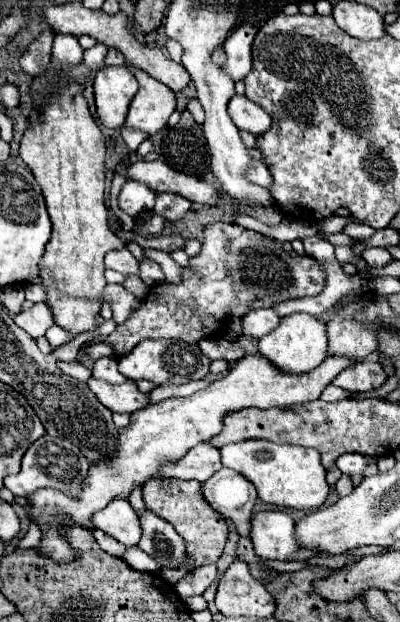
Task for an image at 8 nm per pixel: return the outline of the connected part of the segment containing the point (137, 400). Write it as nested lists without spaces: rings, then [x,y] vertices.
[[[89,378],[87,380],[91,392],[99,398],[99,402],[103,406],[107,406],[111,412],[137,412],[141,408],[145,408],[149,404],[147,394],[139,392],[137,384],[131,380],[125,380],[119,386],[113,386],[105,380],[97,380],[97,378]]]

